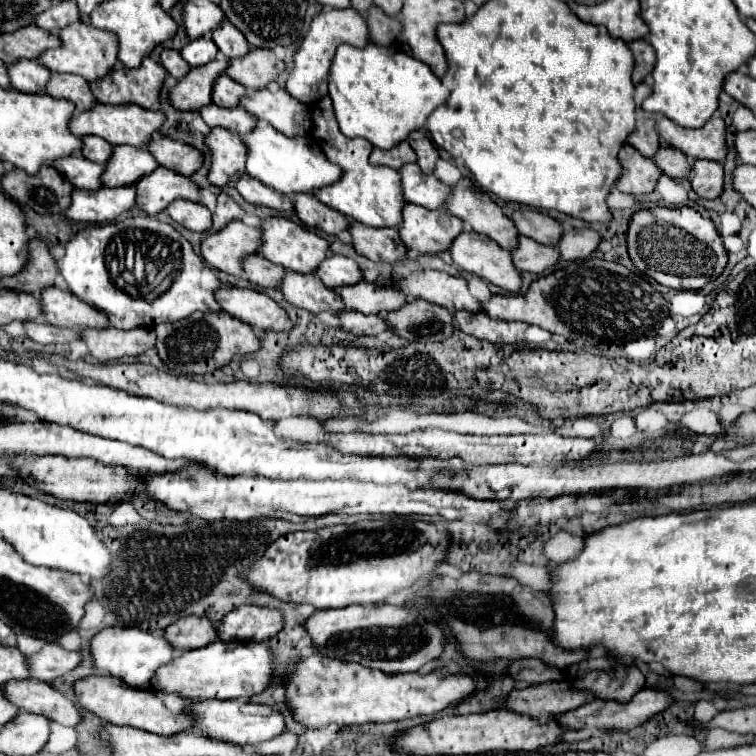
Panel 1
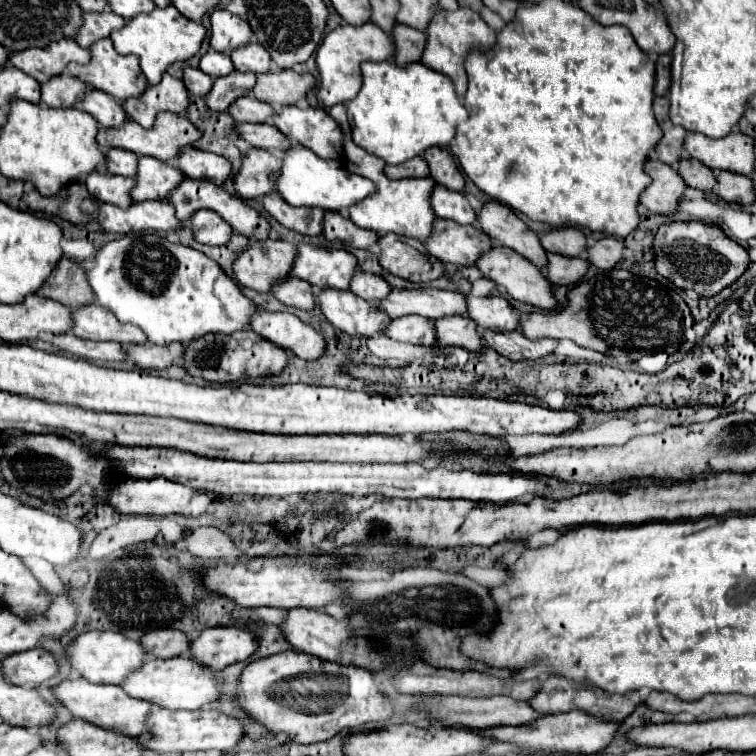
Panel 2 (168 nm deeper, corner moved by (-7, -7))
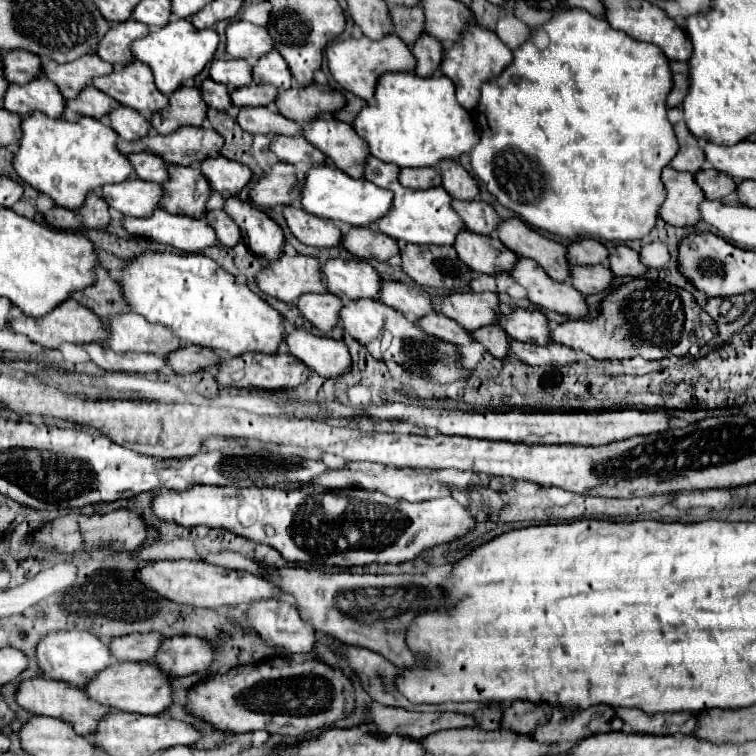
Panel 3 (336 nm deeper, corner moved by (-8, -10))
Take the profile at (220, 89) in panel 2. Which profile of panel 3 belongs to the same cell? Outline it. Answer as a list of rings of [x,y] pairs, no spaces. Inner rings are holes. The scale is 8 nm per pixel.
[[[251,84],[245,88],[233,90],[233,104],[235,106],[269,106],[277,98],[277,88],[269,84]]]

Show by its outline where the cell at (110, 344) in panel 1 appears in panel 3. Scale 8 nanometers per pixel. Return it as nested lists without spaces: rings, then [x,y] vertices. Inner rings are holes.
[[[185,344],[177,352],[169,354],[167,358],[169,358],[169,366],[177,374],[193,374],[193,372],[205,370],[209,366],[215,366],[223,360],[215,350],[203,348],[203,346],[193,346],[193,344]]]

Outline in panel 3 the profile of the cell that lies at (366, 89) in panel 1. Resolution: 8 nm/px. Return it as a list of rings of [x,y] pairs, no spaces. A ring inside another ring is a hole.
[[[389,72],[379,78],[375,90],[375,102],[365,106],[355,118],[353,128],[357,134],[369,144],[371,154],[383,162],[393,162],[401,168],[421,168],[421,166],[437,166],[441,160],[459,160],[461,154],[467,154],[479,142],[479,134],[475,124],[467,116],[467,110],[455,98],[455,86],[445,74],[435,74],[431,78],[421,78],[417,74],[401,74]]]

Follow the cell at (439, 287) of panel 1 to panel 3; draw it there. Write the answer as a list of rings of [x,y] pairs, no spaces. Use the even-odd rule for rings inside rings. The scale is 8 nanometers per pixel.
[[[509,310],[497,320],[503,322],[505,332],[519,342],[531,342],[539,346],[553,344],[549,320],[541,310]]]

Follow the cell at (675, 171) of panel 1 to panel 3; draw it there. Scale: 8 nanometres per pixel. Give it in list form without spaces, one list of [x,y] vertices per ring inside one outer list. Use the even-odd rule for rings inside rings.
[[[715,168],[701,170],[695,176],[695,180],[701,186],[701,190],[705,192],[707,200],[721,200],[721,198],[725,198],[737,190],[737,182],[733,178],[729,178],[727,174],[717,172]]]

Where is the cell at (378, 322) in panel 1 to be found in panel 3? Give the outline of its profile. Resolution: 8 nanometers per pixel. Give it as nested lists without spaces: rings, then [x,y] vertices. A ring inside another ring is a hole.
[[[429,314],[423,316],[421,320],[417,320],[417,324],[421,324],[421,328],[425,328],[425,332],[441,338],[441,340],[449,340],[453,344],[471,344],[475,342],[473,334],[465,328],[461,328],[455,320],[451,320],[445,314]]]

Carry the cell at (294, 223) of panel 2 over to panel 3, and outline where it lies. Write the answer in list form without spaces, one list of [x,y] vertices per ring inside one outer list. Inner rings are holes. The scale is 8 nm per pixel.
[[[287,206],[283,214],[291,232],[307,246],[333,248],[333,246],[339,246],[343,240],[343,232],[337,224],[333,224],[331,220],[313,216],[299,206]]]

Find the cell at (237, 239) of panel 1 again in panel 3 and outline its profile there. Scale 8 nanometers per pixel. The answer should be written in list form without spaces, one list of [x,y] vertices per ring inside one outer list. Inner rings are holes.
[[[287,256],[271,262],[257,274],[257,286],[283,302],[295,302],[307,292],[327,292],[321,274],[321,262],[311,256]]]

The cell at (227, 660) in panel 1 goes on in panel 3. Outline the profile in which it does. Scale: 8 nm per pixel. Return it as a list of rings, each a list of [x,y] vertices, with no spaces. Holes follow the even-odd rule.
[[[115,662],[97,676],[93,676],[83,690],[87,696],[101,706],[107,706],[111,710],[121,710],[121,712],[135,712],[135,714],[161,714],[167,706],[171,706],[171,684],[169,676],[157,670],[155,664],[151,662]]]

